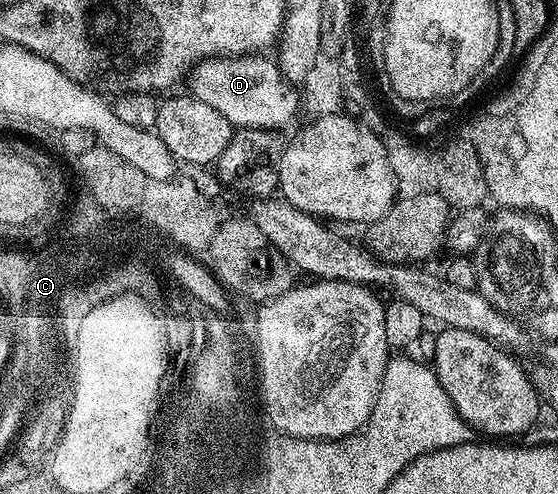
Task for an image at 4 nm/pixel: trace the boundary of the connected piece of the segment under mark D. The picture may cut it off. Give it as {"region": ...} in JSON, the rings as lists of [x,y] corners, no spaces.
{"region":[[[262,54],[219,55],[196,62],[188,76],[192,96],[222,112],[233,128],[275,130],[296,114],[299,97],[281,75],[279,65]]]}

